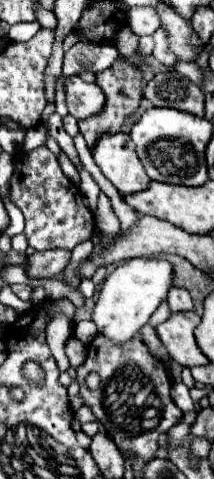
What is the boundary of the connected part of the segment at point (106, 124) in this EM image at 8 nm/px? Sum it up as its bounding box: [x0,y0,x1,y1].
[78,56,144,148]

